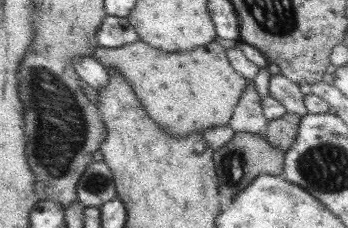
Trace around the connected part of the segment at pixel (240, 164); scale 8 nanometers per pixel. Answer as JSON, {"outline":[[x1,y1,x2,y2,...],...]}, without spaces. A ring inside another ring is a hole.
{"outline":[[233,132,232,138,212,153,215,175,217,178,217,193,220,196,219,209,226,209,234,196,246,188,246,183,254,180,258,174,280,176,283,168,283,152,272,148,263,138,263,133]]}

